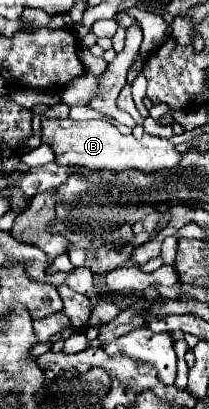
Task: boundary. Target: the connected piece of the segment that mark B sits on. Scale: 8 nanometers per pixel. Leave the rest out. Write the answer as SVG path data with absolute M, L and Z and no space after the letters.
M43 118L41 120L43 136L41 140L55 152L55 162L59 166L83 166L83 168L109 168L109 170L125 170L137 168L143 172L155 172L159 168L177 168L181 154L167 138L143 134L139 140L129 134L123 136L113 124L105 120L71 120L71 118Z

